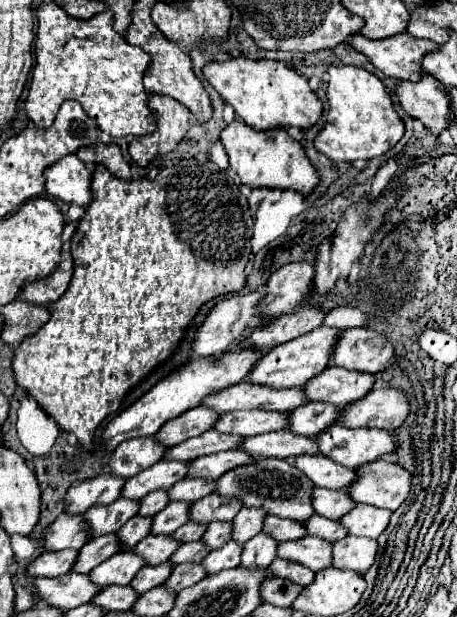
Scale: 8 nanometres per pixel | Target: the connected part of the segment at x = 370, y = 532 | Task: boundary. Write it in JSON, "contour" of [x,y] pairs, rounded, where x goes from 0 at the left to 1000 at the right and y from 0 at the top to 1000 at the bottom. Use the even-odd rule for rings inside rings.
{"contour":[[[781,818],[742,848],[751,854],[759,854],[768,867],[825,874],[851,851],[851,838],[856,838],[856,828],[838,828],[838,825],[812,822],[812,818]]]}

